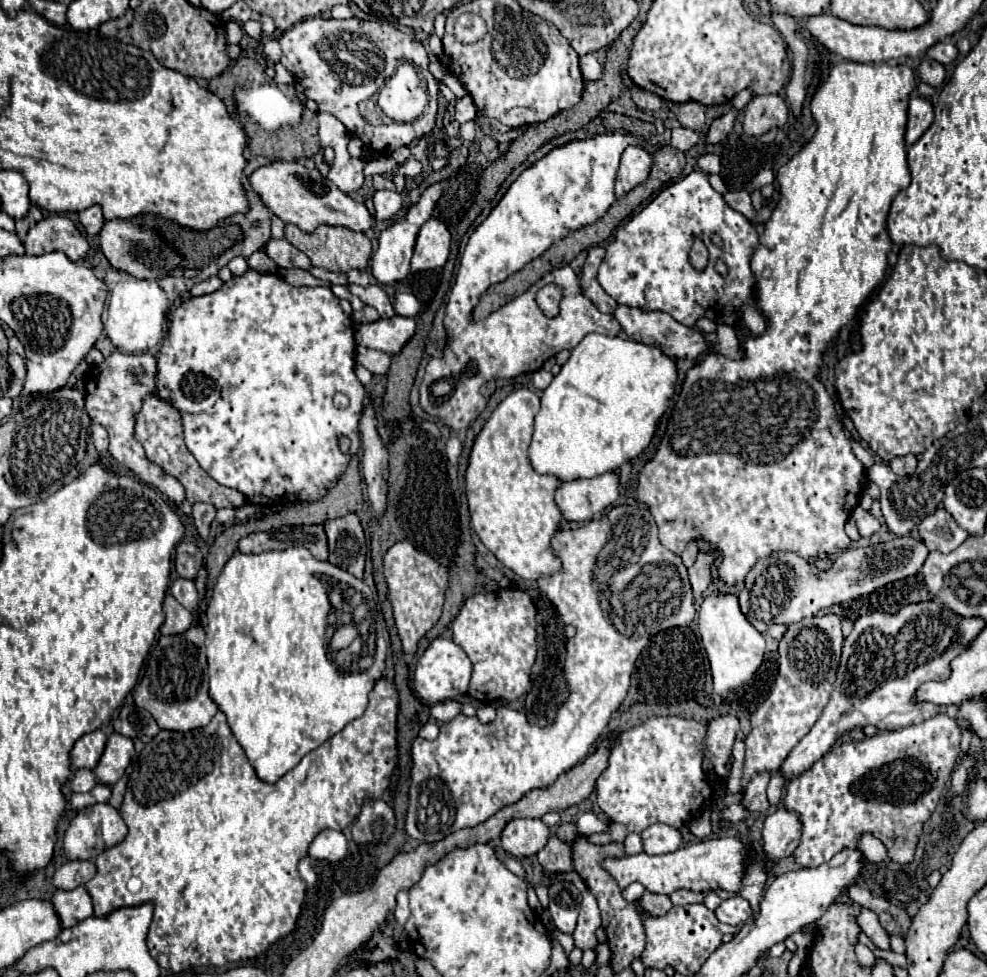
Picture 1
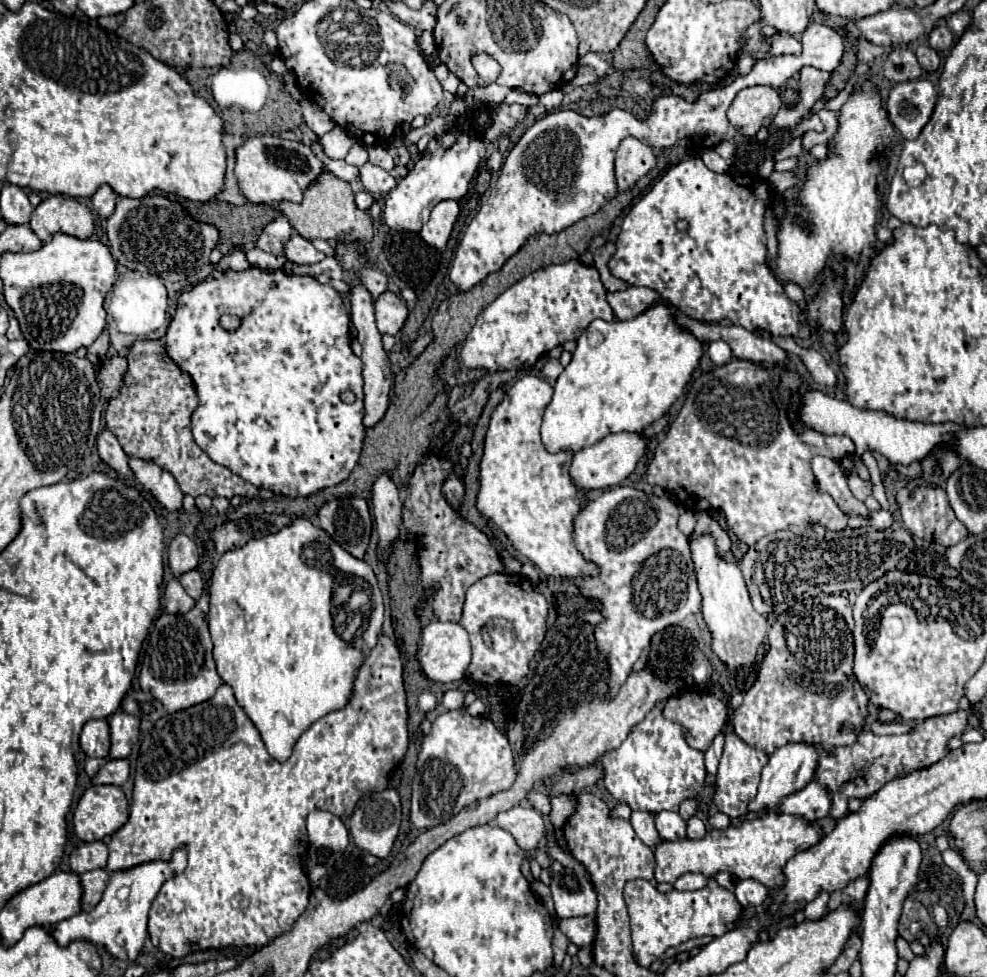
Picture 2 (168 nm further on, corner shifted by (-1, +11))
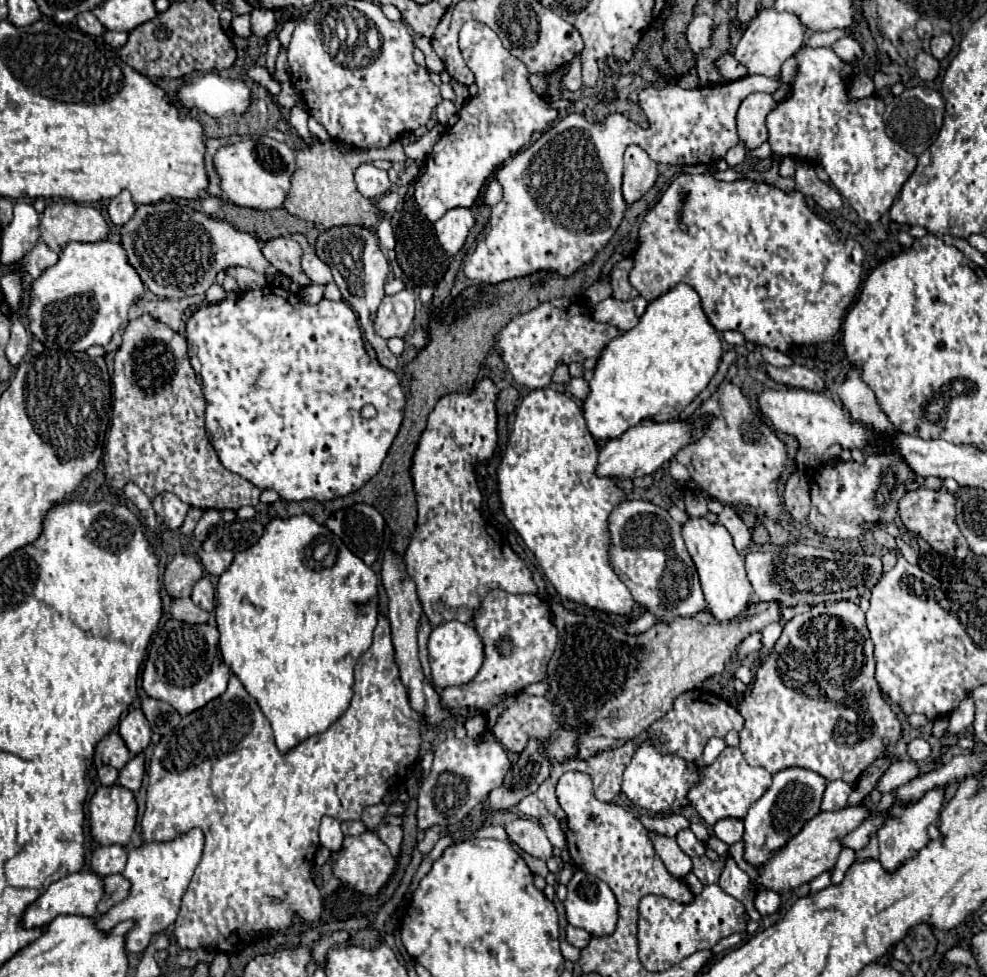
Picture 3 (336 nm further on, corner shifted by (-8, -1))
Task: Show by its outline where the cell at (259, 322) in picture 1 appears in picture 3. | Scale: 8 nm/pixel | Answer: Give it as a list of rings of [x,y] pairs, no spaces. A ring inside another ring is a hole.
[[[281,286],[277,288],[277,294],[267,292],[265,288],[257,288],[257,290],[245,290],[239,296],[227,296],[225,300],[215,302],[215,304],[203,304],[197,312],[193,312],[187,318],[185,324],[187,324],[185,338],[187,338],[189,360],[197,374],[197,382],[203,388],[203,396],[207,400],[207,412],[205,412],[207,438],[211,440],[211,446],[215,448],[221,464],[227,470],[243,476],[245,480],[255,484],[259,490],[275,490],[283,500],[291,500],[291,502],[303,502],[303,500],[327,502],[327,500],[333,500],[339,496],[347,496],[347,494],[359,490],[361,486],[365,486],[365,482],[379,472],[381,462],[385,460],[387,450],[393,444],[393,440],[401,428],[405,396],[403,396],[397,376],[393,372],[389,372],[387,368],[381,368],[377,364],[377,360],[371,360],[369,354],[365,352],[359,320],[357,320],[357,314],[349,308],[349,304],[345,304],[343,300],[331,302],[331,300],[323,298],[319,304],[311,306],[295,294],[291,300],[291,292],[287,292]],[[365,404],[373,404],[377,408],[375,418],[371,418],[371,420],[361,418],[359,410]]]

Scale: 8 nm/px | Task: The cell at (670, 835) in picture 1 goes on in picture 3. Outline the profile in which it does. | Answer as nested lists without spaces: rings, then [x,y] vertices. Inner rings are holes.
[[[687,828],[687,830],[681,830],[681,832],[677,832],[677,844],[679,844],[679,848],[687,854],[687,856],[701,856],[703,852],[705,852],[705,848],[703,848],[703,844],[695,838],[695,834]]]

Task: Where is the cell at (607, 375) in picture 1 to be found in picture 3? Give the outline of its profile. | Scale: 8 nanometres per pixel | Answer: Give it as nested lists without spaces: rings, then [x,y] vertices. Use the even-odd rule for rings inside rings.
[[[677,284],[665,296],[649,302],[645,314],[633,330],[623,332],[601,350],[593,378],[589,380],[589,394],[583,400],[583,416],[589,434],[601,444],[621,438],[631,426],[637,426],[647,418],[655,422],[675,420],[697,398],[697,394],[707,388],[709,380],[717,372],[721,354],[719,334],[709,324],[697,292],[687,284]]]

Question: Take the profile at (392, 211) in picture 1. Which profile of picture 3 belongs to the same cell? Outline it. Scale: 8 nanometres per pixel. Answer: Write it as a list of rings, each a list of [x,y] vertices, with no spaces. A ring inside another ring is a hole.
[[[361,164],[355,170],[355,182],[357,182],[359,192],[365,198],[379,198],[391,190],[391,182],[387,178],[387,172],[373,168],[369,164]]]

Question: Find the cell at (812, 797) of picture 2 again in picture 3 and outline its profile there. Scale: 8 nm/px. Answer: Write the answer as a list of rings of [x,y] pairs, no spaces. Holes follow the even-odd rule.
[[[833,780],[827,784],[825,794],[823,794],[823,802],[821,802],[821,812],[837,812],[843,810],[847,806],[847,798],[851,794],[851,786],[841,782],[841,780]]]

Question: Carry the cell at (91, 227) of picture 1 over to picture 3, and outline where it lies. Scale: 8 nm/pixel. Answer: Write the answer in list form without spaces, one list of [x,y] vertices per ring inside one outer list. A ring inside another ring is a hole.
[[[121,192],[119,196],[111,198],[107,210],[109,210],[109,218],[111,218],[111,222],[117,224],[117,226],[123,226],[123,224],[127,224],[127,222],[133,218],[137,206],[133,204],[129,192]]]

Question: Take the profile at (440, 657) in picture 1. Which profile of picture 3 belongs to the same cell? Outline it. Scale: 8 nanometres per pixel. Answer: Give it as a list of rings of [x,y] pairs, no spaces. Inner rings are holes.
[[[457,620],[433,628],[427,646],[429,646],[429,664],[431,664],[433,682],[441,688],[459,686],[459,684],[465,684],[465,682],[473,680],[473,676],[479,672],[479,668],[483,664],[481,638],[477,636],[473,626],[461,624]]]

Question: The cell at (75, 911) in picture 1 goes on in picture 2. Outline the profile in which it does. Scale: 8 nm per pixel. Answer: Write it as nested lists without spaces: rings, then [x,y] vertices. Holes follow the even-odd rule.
[[[104,868],[90,870],[90,872],[84,872],[82,874],[82,888],[84,888],[84,894],[82,894],[82,910],[84,912],[90,912],[100,902],[102,894],[106,890],[108,878],[110,878],[110,874]]]

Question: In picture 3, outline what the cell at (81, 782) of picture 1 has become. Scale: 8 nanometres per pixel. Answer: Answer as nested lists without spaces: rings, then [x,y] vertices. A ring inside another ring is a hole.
[[[103,766],[97,774],[99,774],[99,782],[103,786],[113,786],[117,782],[117,776],[119,776],[119,772],[115,768],[111,768],[111,766]]]

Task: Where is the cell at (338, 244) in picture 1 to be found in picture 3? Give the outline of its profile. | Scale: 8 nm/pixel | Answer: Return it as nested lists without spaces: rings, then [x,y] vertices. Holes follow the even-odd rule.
[[[315,136],[315,146],[303,146],[297,152],[297,166],[299,170],[293,174],[291,190],[285,200],[285,210],[301,220],[311,220],[315,228],[327,232],[335,226],[363,226],[375,228],[377,226],[377,208],[373,200],[367,200],[359,194],[355,180],[353,180],[353,162],[365,162],[365,156],[379,156],[369,150],[353,150],[341,154],[335,150],[333,142],[321,142]]]

